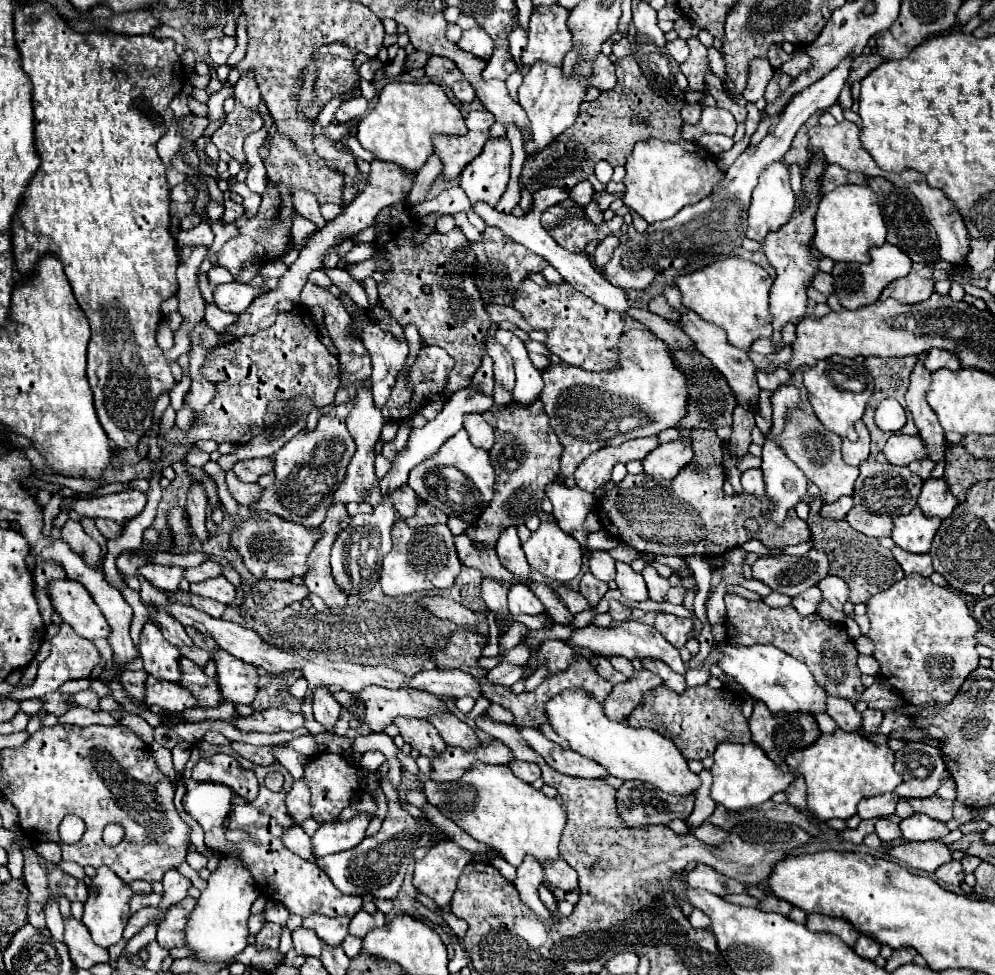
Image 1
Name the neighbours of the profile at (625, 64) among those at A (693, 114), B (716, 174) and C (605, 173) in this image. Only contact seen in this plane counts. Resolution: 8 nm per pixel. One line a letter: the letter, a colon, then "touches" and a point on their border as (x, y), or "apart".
A: touches (681, 114)
B: touches (646, 139)
C: touches (602, 160)

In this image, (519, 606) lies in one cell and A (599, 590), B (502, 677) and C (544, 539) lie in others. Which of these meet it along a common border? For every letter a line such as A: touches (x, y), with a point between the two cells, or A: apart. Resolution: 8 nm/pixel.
A: apart
B: apart
C: apart

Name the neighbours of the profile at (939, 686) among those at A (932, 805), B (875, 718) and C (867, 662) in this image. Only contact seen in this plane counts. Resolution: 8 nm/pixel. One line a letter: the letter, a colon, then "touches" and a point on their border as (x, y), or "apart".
A: apart
B: apart
C: touches (878, 664)

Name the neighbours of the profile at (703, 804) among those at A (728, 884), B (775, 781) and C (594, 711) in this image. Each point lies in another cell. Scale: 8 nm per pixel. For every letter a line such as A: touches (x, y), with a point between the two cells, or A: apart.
A: apart
B: touches (710, 787)
C: touches (700, 784)

